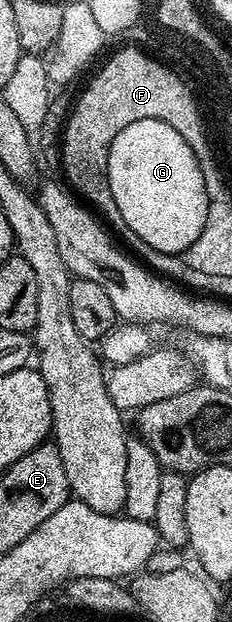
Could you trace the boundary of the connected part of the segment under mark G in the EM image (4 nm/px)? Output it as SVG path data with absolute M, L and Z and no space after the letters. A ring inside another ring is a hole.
M137 119L137 123L129 123L117 139L113 139L109 151L109 187L113 191L113 199L117 203L117 211L121 211L121 219L125 219L127 233L141 235L149 247L162 253L176 255L186 254L188 247L201 235L201 227L207 222L207 191L209 182L203 175L203 165L195 152L161 119Z

